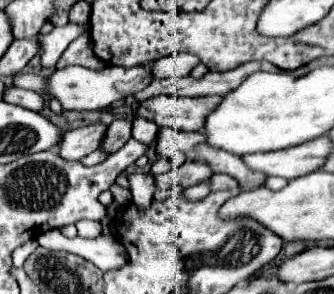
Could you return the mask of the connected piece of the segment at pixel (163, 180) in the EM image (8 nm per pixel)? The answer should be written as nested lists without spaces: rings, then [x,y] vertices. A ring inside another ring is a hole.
[[[184,162],[180,168],[174,168],[168,174],[156,176],[156,184],[160,188],[170,188],[174,182],[178,182],[182,188],[194,186],[206,178],[212,176],[212,170],[204,162]]]

